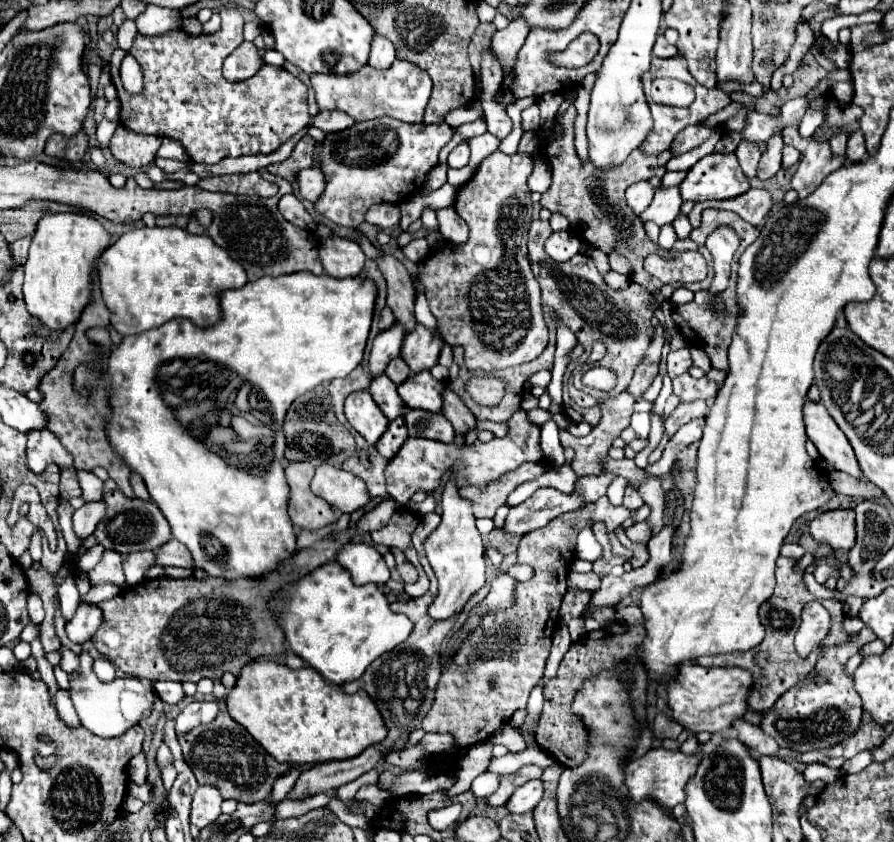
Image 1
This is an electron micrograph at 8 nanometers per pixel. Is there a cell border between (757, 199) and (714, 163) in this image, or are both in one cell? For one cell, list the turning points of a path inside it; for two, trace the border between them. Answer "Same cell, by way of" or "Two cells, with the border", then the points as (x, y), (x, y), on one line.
Two cells, with the border (696, 203), (707, 200), (719, 201), (736, 199), (737, 196), (745, 195), (745, 192), (748, 192), (752, 187)

